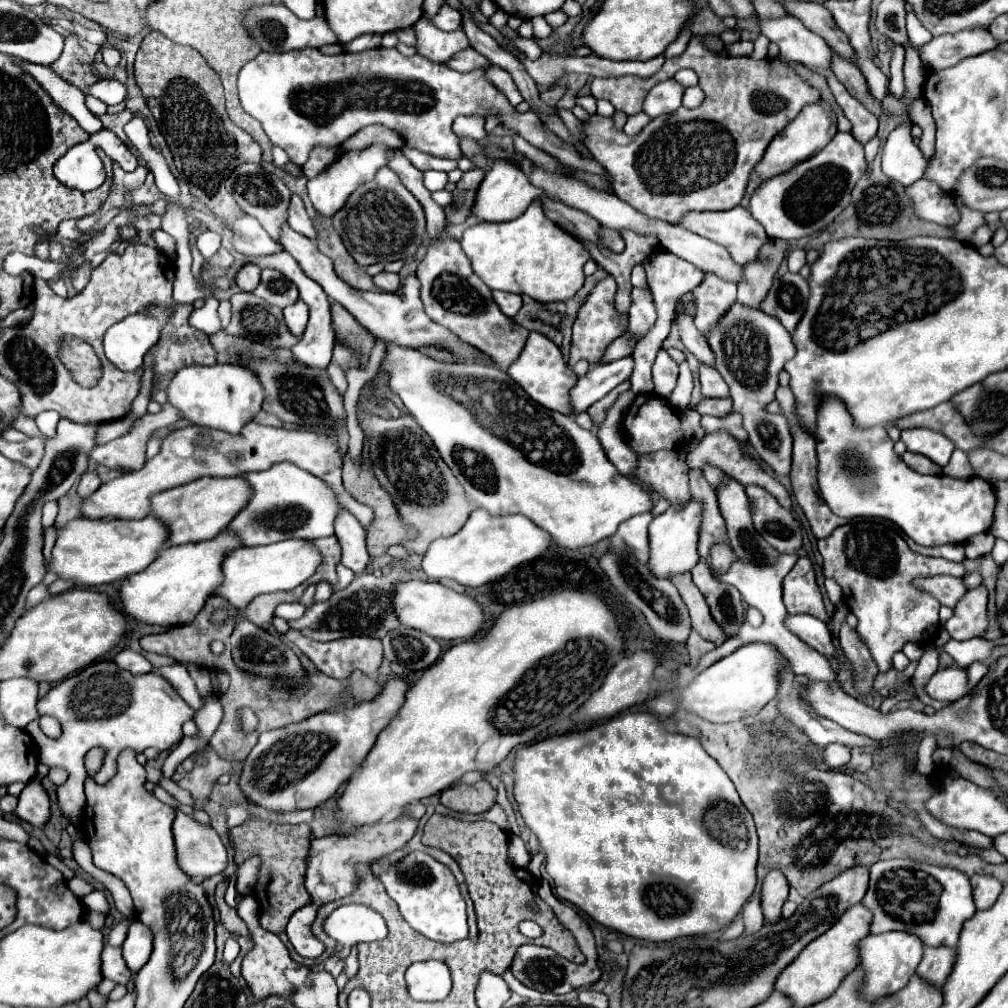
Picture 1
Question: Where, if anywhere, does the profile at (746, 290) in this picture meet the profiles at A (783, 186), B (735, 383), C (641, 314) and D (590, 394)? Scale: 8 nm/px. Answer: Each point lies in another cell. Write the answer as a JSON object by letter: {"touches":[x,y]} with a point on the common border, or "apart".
{"A":{"touches":[780,239]},"B":{"touches":[747,304]},"C":"apart","D":"apart"}

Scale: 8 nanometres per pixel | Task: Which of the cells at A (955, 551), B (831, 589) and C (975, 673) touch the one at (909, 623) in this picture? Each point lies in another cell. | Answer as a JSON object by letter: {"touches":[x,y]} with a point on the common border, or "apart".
{"A":{"touches":[930,555]},"B":{"touches":[838,585]},"C":"apart"}

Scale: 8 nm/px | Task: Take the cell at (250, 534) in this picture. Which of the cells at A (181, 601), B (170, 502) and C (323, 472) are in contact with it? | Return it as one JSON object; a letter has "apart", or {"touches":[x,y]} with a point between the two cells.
{"A":{"touches":[233,536]},"B":{"touches":[247,501]},"C":{"touches":[304,469]}}

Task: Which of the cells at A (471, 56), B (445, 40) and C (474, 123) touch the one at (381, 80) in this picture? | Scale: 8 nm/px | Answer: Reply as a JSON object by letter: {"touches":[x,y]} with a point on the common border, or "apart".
{"A":{"touches":[463,71]},"B":{"touches":[428,58]},"C":{"touches":[463,115]}}

